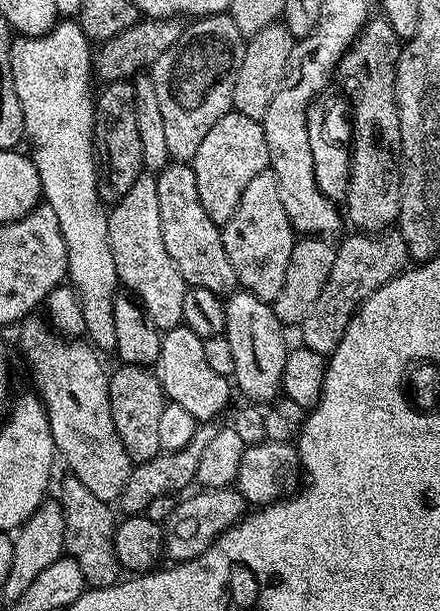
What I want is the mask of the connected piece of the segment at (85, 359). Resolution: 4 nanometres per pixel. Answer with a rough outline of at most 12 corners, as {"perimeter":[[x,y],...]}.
{"perimeter":[[19,327],[71,477],[120,497],[134,463],[87,341]]}

